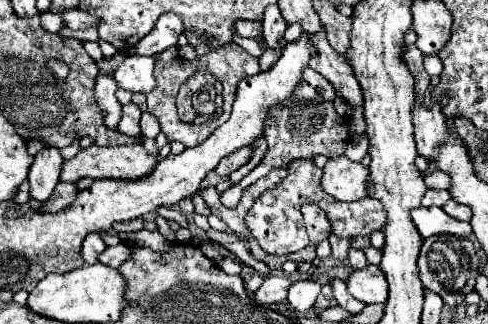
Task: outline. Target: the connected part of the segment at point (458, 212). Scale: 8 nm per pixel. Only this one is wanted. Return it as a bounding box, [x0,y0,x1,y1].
[445,200,471,220]

